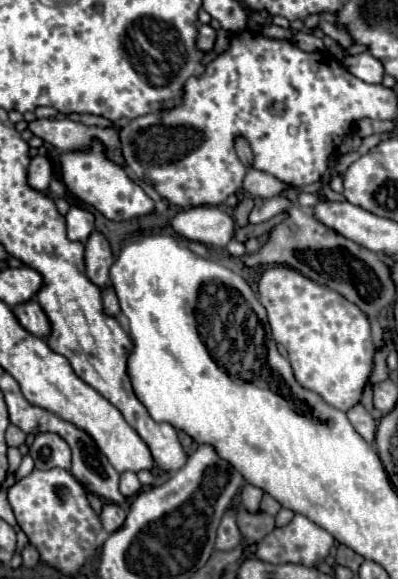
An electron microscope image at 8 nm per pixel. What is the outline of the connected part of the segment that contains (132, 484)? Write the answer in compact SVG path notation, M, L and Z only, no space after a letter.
M125 471L125 473L121 473L119 489L121 489L121 493L125 497L135 497L141 491L141 483L139 483L139 479L137 479L137 475L133 471Z

